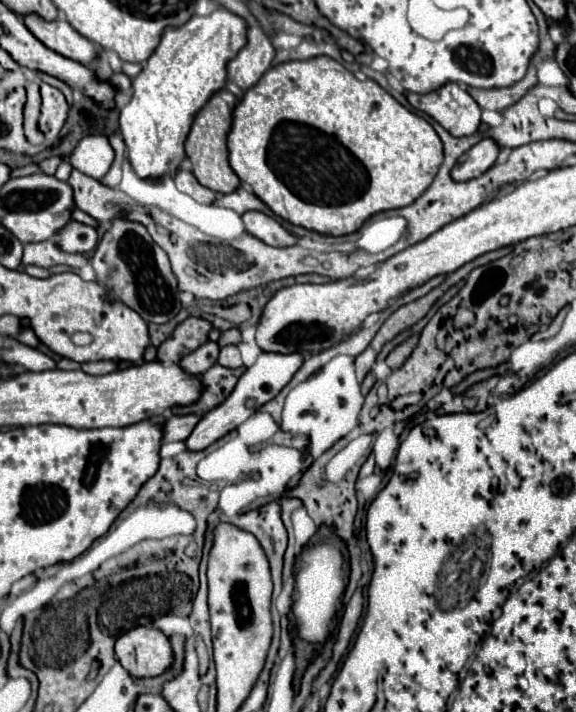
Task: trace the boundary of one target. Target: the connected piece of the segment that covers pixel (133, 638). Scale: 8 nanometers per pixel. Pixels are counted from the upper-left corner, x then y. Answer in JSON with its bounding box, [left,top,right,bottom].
[116,627,174,677]

